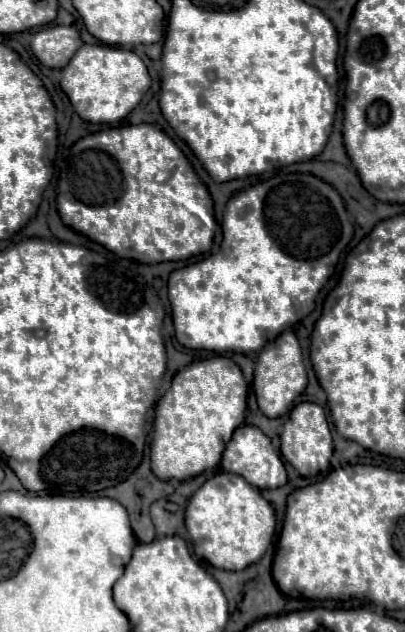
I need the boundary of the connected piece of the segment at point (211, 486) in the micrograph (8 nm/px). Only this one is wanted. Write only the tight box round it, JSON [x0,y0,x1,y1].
[186,472,276,572]

